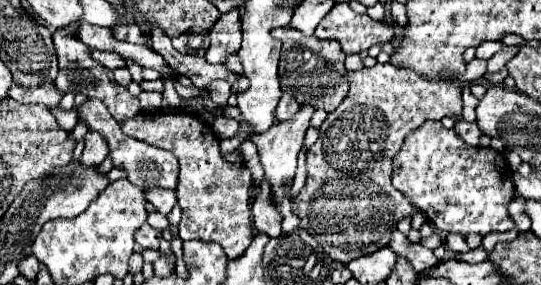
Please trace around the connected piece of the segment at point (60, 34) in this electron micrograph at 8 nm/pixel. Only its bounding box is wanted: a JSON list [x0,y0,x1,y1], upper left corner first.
[54,22,140,122]

